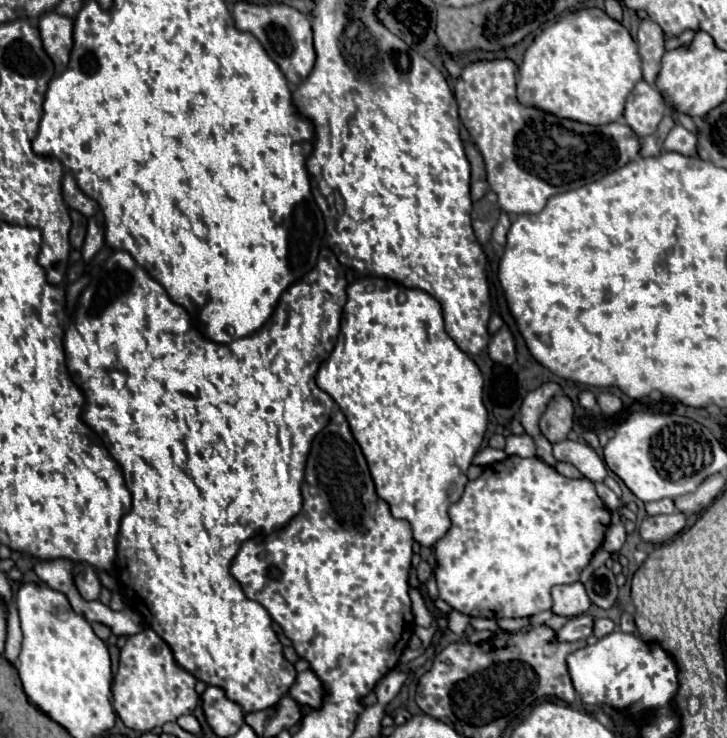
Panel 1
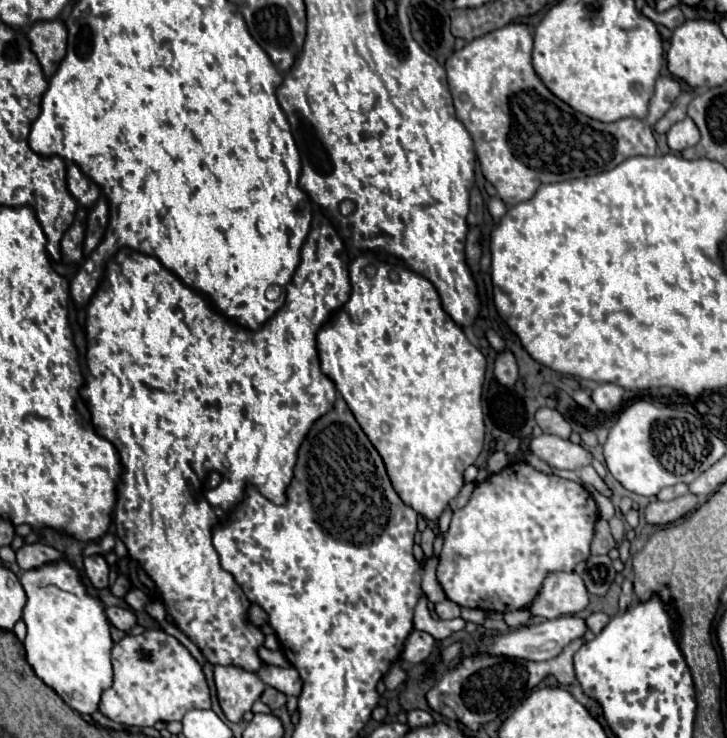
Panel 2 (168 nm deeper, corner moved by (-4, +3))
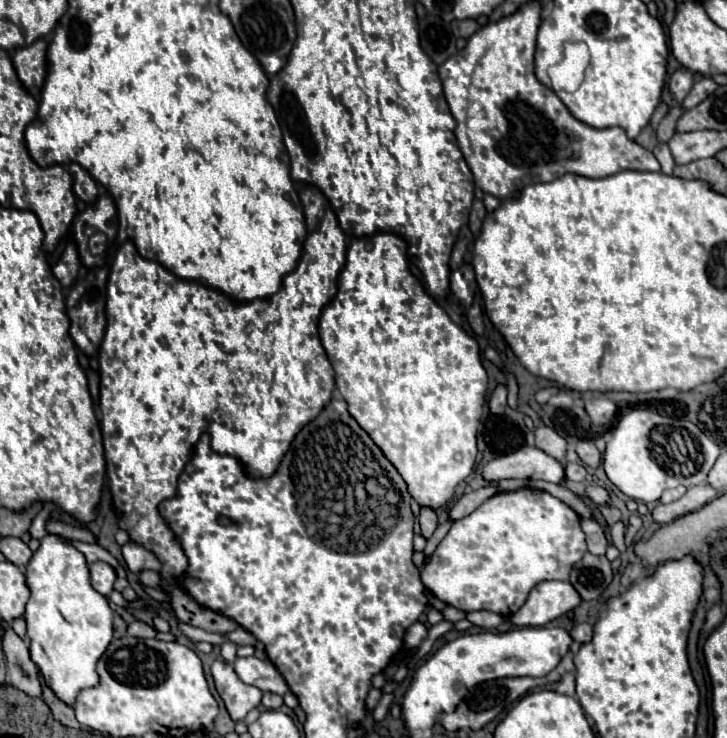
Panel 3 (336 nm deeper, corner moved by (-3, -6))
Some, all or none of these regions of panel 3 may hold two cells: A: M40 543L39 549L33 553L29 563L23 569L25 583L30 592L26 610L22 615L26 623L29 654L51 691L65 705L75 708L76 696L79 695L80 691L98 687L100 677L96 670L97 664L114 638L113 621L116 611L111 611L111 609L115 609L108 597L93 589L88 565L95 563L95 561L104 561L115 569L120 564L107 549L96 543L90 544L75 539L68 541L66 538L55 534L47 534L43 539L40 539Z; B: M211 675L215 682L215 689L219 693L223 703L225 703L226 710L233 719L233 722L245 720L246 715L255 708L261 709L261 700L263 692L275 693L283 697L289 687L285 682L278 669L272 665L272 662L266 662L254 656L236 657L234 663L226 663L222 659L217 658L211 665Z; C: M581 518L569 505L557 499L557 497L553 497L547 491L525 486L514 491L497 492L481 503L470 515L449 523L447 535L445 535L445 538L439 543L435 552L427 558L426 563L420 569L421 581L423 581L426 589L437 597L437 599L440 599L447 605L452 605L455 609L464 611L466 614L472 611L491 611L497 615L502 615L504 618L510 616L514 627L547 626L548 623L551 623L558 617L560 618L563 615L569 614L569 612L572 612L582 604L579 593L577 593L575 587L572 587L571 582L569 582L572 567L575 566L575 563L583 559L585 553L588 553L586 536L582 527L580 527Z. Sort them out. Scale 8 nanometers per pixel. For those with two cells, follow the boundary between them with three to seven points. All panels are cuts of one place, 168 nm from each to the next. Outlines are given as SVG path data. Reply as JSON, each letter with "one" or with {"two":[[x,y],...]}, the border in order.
{"A":{"two":[[68,541],[83,554],[84,560],[88,564]]},"B":{"two":[[232,664],[234,672],[246,684],[256,686],[262,692]]},"C":{"two":[[568,582],[557,579],[547,579],[539,582],[528,593],[519,608],[510,616]]}}

